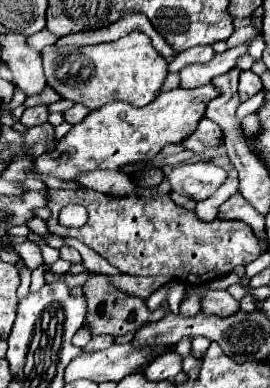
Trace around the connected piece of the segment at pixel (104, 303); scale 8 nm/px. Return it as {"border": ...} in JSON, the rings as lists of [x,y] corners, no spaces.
{"border":[[[95,275],[91,277],[85,287],[83,287],[83,293],[87,297],[87,325],[91,327],[93,335],[101,335],[101,333],[109,333],[109,335],[125,335],[127,331],[133,331],[133,329],[139,329],[143,323],[153,323],[153,321],[159,321],[163,317],[163,311],[157,309],[155,313],[151,313],[145,305],[145,301],[137,299],[137,297],[131,297],[131,295],[125,295],[121,293],[119,289],[115,289],[103,275]]]}

